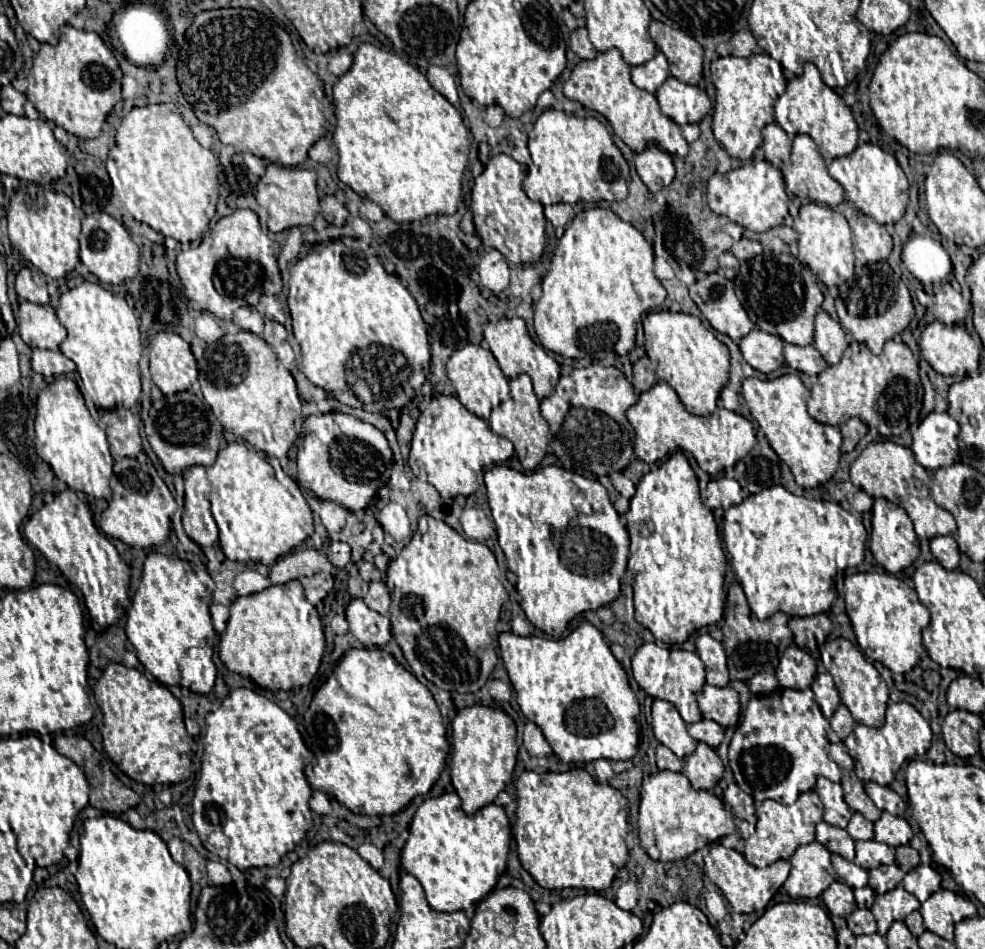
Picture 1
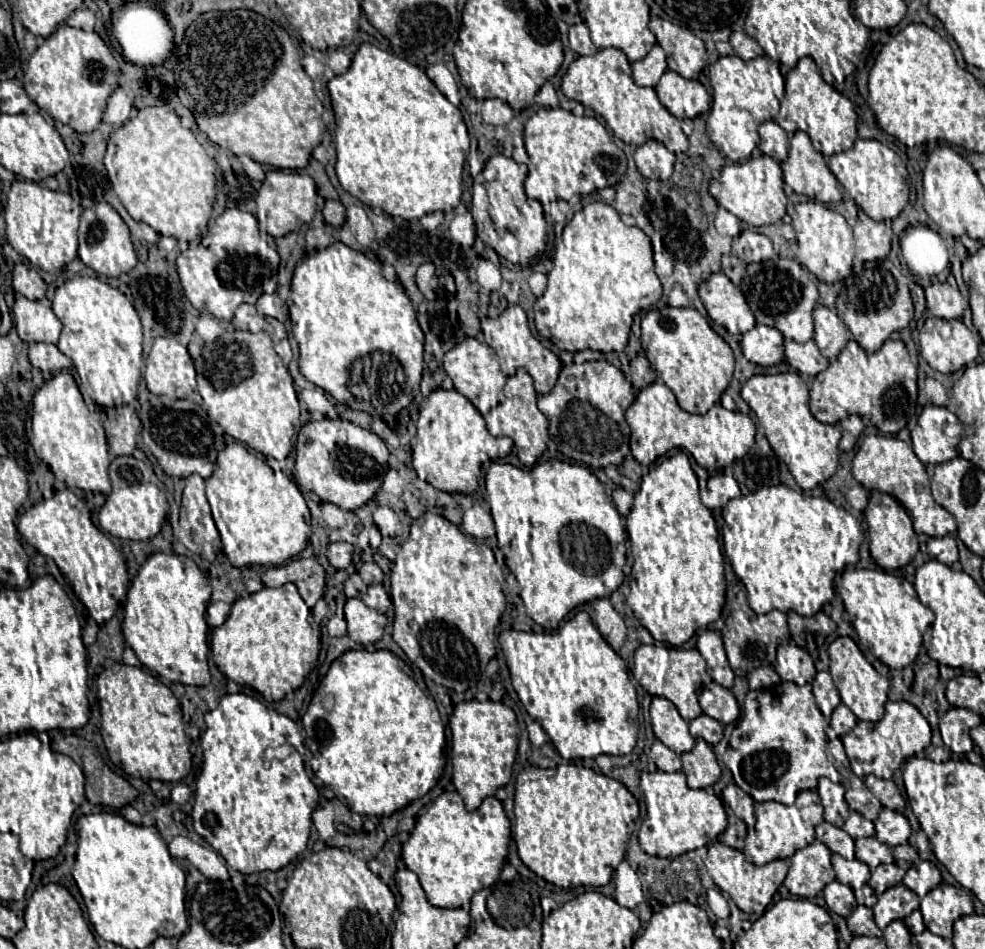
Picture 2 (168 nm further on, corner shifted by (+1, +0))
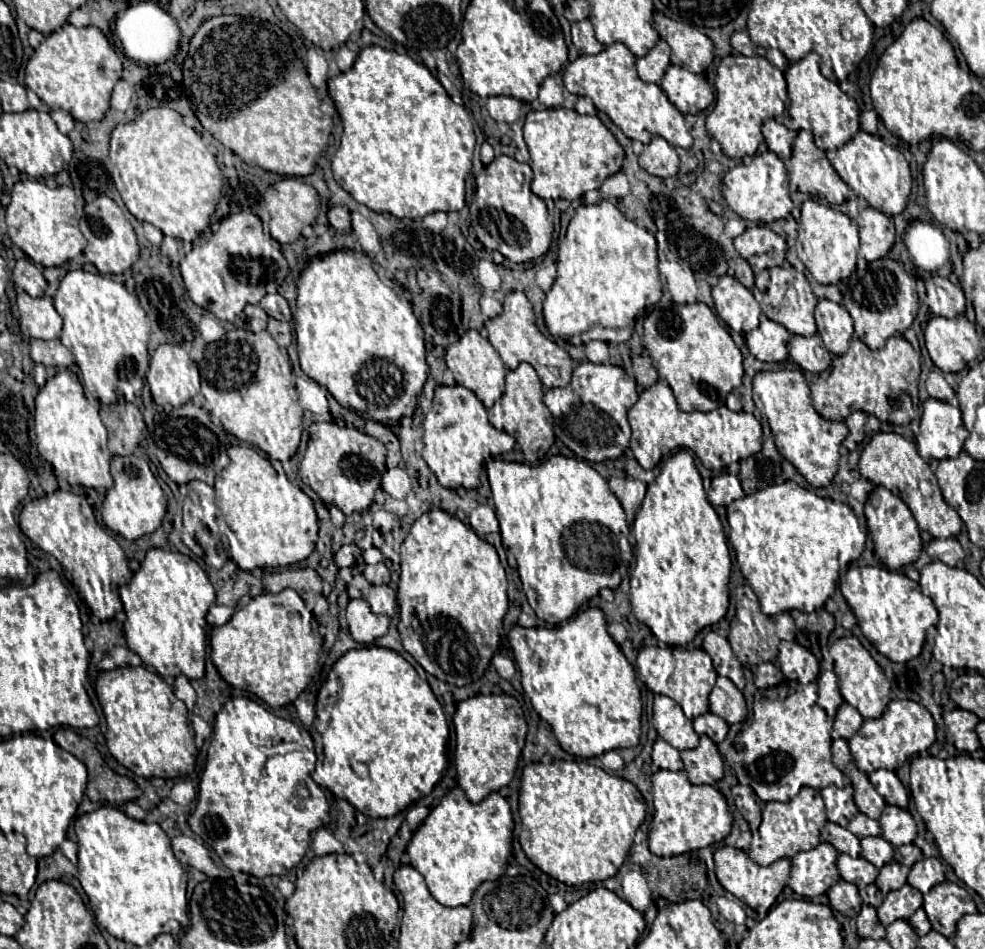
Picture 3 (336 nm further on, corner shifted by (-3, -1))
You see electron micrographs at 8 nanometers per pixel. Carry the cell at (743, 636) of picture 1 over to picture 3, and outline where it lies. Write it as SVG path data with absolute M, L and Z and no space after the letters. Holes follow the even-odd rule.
M741 585L733 593L737 599L737 613L731 619L731 629L729 629L729 643L731 649L735 651L737 659L751 667L759 665L765 661L775 661L777 659L777 645L781 641L794 641L797 628L789 612L783 612L776 616L764 615L760 610L760 604L757 596L749 585Z

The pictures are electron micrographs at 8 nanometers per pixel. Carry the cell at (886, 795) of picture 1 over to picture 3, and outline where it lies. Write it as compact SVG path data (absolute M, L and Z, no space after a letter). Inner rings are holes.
M877 769L869 775L869 781L873 783L873 787L879 791L879 795L883 795L883 799L889 805L897 805L903 809L908 806L909 795L893 771Z

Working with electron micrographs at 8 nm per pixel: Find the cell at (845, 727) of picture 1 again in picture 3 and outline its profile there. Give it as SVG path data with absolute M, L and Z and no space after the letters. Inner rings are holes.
M843 703L835 715L831 736L834 740L851 739L859 731L861 723L863 723L863 717L859 715L859 711L849 703Z

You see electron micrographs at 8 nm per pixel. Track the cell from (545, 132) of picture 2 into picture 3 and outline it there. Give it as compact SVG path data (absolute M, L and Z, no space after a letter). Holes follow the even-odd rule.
M563 107L529 111L523 135L533 171L531 191L541 199L579 199L585 191L599 189L609 175L621 169L625 159L623 147L597 115L579 115L577 111Z

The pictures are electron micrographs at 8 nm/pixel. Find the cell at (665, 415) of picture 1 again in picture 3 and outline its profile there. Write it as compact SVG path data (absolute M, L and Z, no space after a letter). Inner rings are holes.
M659 379L639 395L637 403L629 409L629 421L633 431L631 449L643 469L653 469L663 455L675 453L677 449L689 449L701 459L707 469L719 471L731 463L759 453L763 443L761 423L751 413L735 413L727 407L719 407L709 413L685 413L677 407L675 395L665 379Z

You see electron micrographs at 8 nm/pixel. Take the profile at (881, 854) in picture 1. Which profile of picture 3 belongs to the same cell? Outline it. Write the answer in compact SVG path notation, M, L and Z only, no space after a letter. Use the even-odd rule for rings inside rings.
M863 837L861 839L861 849L863 849L861 855L867 861L871 861L877 869L891 863L893 853L895 853L895 847L891 843L887 843L883 837Z

